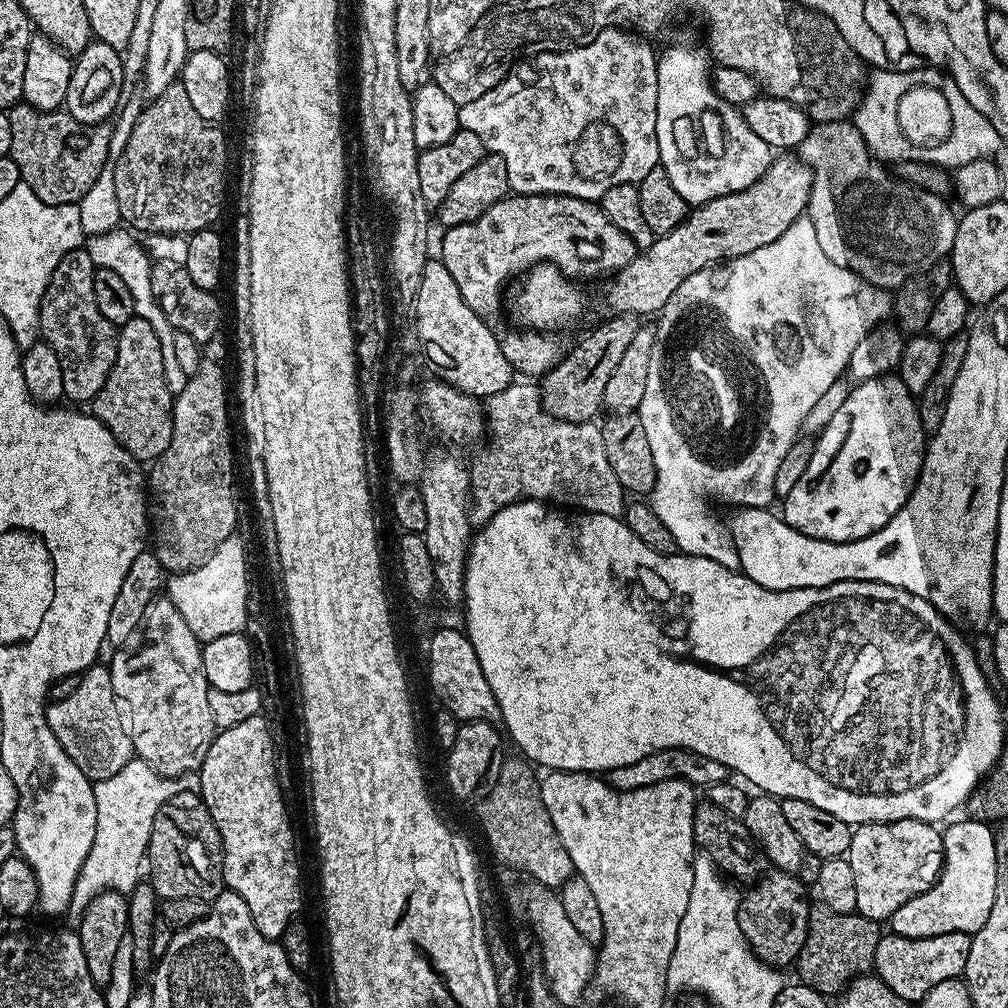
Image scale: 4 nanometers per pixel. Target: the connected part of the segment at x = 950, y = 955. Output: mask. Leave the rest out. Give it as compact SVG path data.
M967 932L942 934L934 938L906 938L884 934L878 942L874 972L887 988L894 990L894 994L909 1002L919 1002L927 992L934 990L934 986L938 986L938 982L963 977L971 945L972 936Z

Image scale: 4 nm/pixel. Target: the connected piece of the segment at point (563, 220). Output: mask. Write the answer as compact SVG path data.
M509 194L504 199L494 202L486 214L482 214L474 222L466 222L462 226L454 226L443 233L444 241L440 244L439 259L443 260L446 270L450 270L454 282L458 282L458 290L462 290L462 298L466 298L466 306L479 316L492 318L496 311L501 311L502 297L509 287L512 272L523 273L536 264L555 264L565 276L600 276L604 268L615 269L621 263L620 255L624 252L624 244L629 243L628 236L606 218L599 203L570 198L569 196L522 196Z

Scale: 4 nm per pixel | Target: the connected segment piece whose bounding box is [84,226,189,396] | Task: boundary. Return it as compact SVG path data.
M122 226L104 234L90 236L84 246L89 260L96 268L108 268L115 271L127 285L132 299L134 300L135 316L145 318L149 321L151 328L158 335L159 345L162 346L163 370L166 373L167 388L171 390L175 396L185 389L188 377L185 370L179 365L178 354L175 353L174 338L176 337L176 329L169 319L166 318L165 312L158 306L157 299L154 298L154 290L151 287L151 275L153 260L145 250L143 243L137 238L135 233Z

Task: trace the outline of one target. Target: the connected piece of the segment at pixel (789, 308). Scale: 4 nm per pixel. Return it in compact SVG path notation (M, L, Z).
M807 214L799 216L786 230L786 234L774 238L774 242L750 254L735 256L732 260L698 270L690 274L690 278L686 278L686 282L682 282L682 286L678 286L674 294L670 294L666 306L658 313L660 321L657 322L656 328L654 327L650 375L646 377L646 394L642 394L638 411L642 418L642 430L646 430L646 438L650 438L652 432L650 454L654 454L656 481L650 493L650 503L654 514L662 516L666 530L674 534L676 547L683 555L710 558L710 562L718 562L718 566L726 566L726 570L739 569L740 559L731 532L723 523L707 520L704 516L692 520L692 500L713 496L724 504L736 504L732 506L740 508L768 508L771 500L774 500L774 474L778 474L778 465L781 464L782 458L786 458L786 450L790 450L792 443L801 435L806 414L813 409L818 398L833 385L834 380L845 373L858 342L881 322L887 321L884 319L887 316L889 319L893 308L893 297L885 289L866 282L857 272L838 266L838 262L830 262L830 258L826 258L822 246L818 246L818 233L814 231L814 222Z

